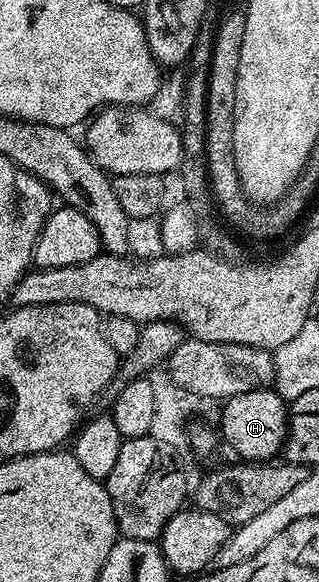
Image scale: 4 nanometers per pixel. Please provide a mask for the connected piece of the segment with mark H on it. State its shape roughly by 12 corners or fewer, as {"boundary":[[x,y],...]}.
{"boundary":[[275,389],[223,403],[221,435],[257,464],[288,437],[289,403]]}

